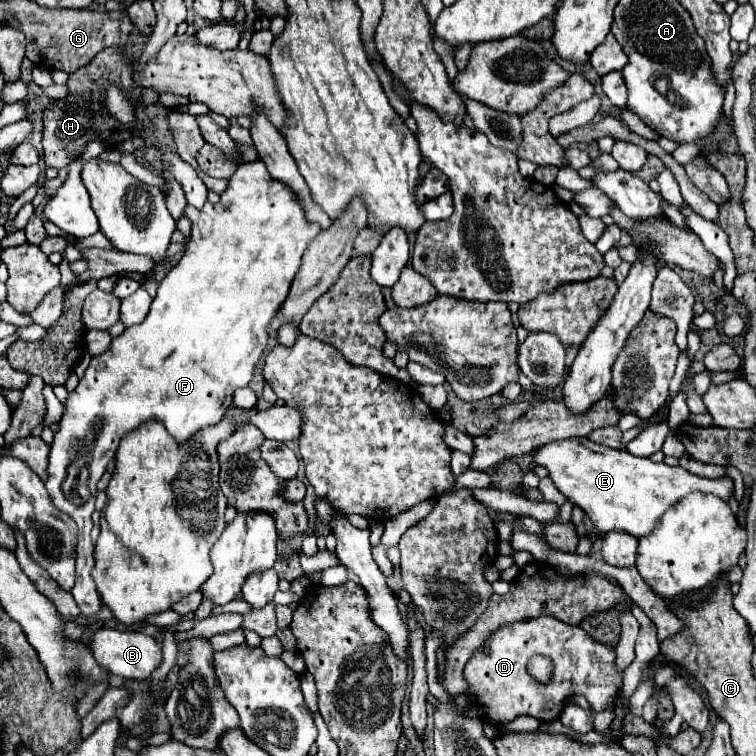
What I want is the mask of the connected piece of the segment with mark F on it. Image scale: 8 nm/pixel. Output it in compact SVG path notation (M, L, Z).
M259 160L241 164L235 170L217 204L205 202L203 208L187 206L185 216L191 220L193 228L183 258L161 280L145 322L127 328L121 336L113 338L109 352L91 360L83 380L67 398L67 410L51 446L49 478L45 486L53 504L69 514L79 528L77 582L71 594L83 616L93 616L103 606L91 578L95 566L95 546L89 536L93 528L91 514L95 510L93 498L97 494L97 482L115 456L121 436L149 418L159 418L167 432L183 442L197 430L217 424L223 418L233 404L233 390L251 382L255 364L267 348L267 326L289 294L307 244L321 232L319 224L307 220L297 194L289 190L287 184L271 178L265 164Z

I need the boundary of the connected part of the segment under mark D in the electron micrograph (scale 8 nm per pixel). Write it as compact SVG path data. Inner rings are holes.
M539 616L527 622L517 622L497 628L487 636L485 644L473 652L465 670L469 684L467 696L493 726L513 722L517 716L533 716L541 722L555 720L567 698L575 692L583 694L595 712L601 712L609 702L615 702L621 688L621 672L615 668L615 650L595 642L583 628L565 624L553 616ZM535 654L547 656L555 664L551 682L541 684L527 672L527 660Z

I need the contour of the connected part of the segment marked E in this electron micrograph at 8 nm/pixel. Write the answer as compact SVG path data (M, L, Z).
M565 438L539 446L533 450L533 464L549 470L557 490L579 506L601 534L607 534L609 530L623 530L639 538L649 534L657 518L661 518L673 502L679 502L689 492L711 492L725 500L733 494L731 478L701 478L681 466L673 468L665 462L655 464L649 458L639 458L625 450L611 450L603 444L595 444L589 438Z

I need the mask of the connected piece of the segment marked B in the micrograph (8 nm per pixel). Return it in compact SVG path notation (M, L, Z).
M101 628L89 638L87 648L91 650L95 662L103 670L123 676L123 678L147 680L151 676L151 672L161 664L161 646L155 642L155 638L145 636L141 632L133 632L133 630L121 632L115 628Z

